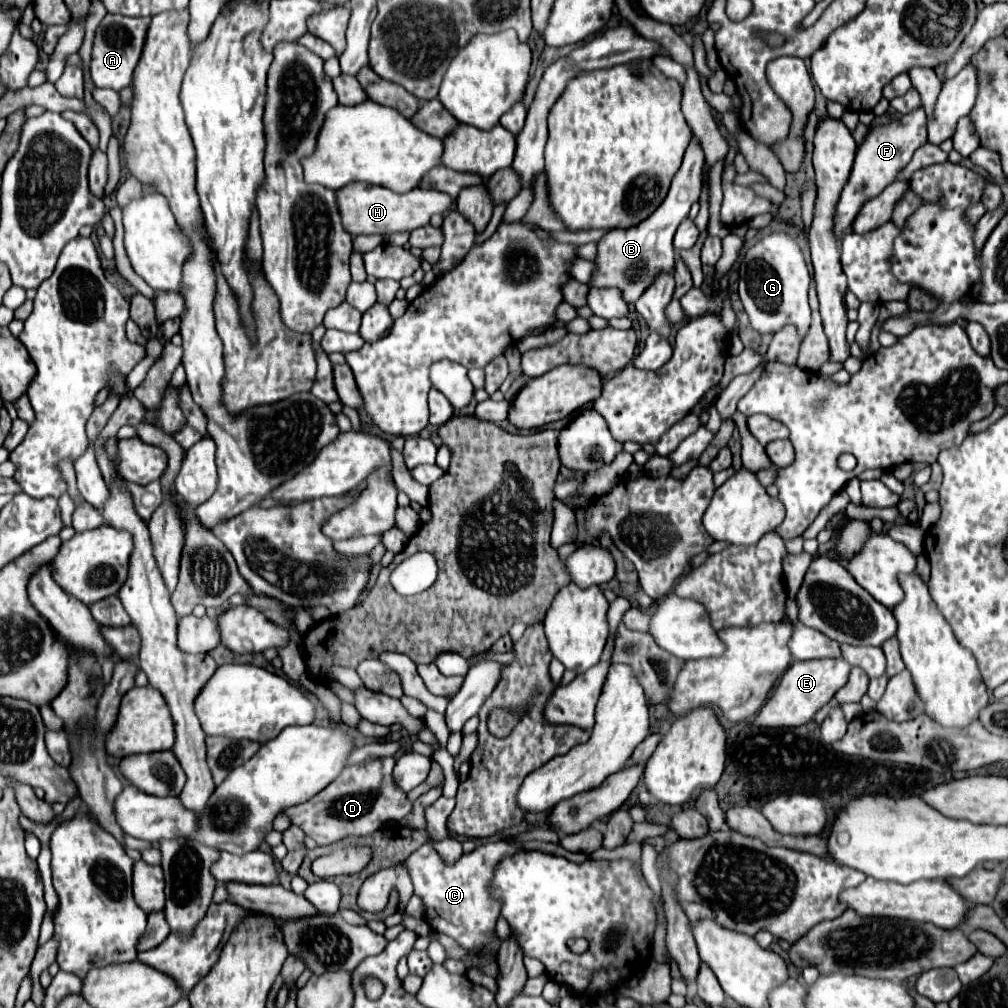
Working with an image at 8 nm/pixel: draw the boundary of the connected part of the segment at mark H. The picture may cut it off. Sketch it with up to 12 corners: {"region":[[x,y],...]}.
{"region":[[370,183],[336,191],[344,229],[414,231],[454,199],[436,189],[396,193]]}

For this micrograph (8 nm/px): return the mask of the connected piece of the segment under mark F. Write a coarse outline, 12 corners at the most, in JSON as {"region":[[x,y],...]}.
{"region":[[922,105],[870,131],[836,209],[838,239],[926,143]]}

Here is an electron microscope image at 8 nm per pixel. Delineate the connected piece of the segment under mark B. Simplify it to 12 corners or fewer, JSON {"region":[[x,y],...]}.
{"region":[[690,143],[664,203],[598,241],[590,287],[628,305],[660,273],[702,189],[704,153]]}

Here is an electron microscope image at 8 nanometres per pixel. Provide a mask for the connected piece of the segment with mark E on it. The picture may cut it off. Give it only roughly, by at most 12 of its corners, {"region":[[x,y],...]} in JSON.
{"region":[[838,659],[792,663],[754,725],[806,725],[850,677]]}

